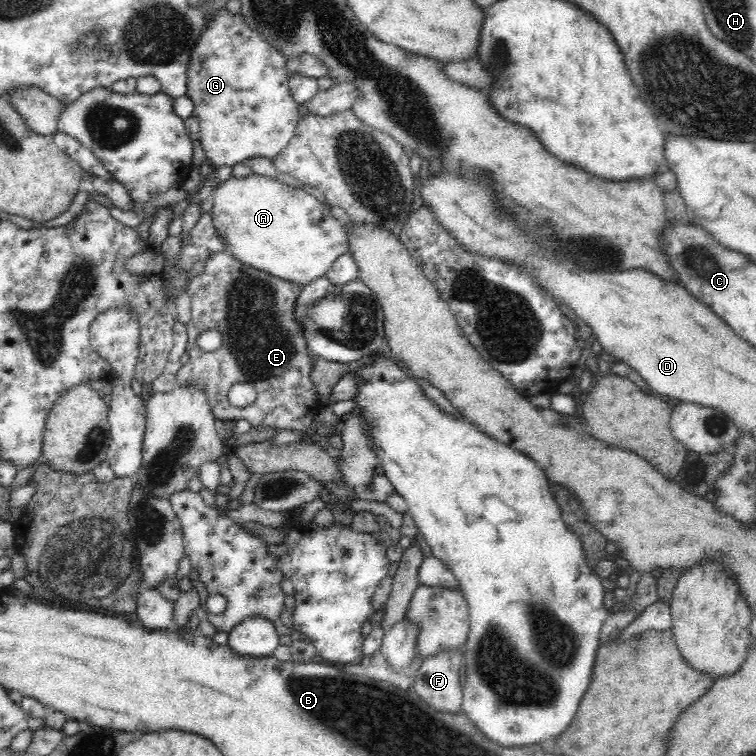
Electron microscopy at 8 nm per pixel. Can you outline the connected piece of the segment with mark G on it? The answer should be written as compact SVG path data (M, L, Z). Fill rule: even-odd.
M222 7L210 18L190 54L185 96L194 104L191 116L199 122L199 141L214 169L257 157L272 160L294 136L299 104L288 89L286 62L288 58L254 33L241 14L233 16Z

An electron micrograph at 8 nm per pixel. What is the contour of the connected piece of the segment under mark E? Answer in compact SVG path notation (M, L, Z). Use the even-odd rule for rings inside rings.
M227 249L213 254L204 261L205 267L202 273L193 277L187 286L192 303L191 318L186 325L189 361L176 373L177 384L201 386L216 420L226 422L226 420L244 419L254 428L269 426L278 432L296 430L301 432L303 439L308 437L314 416L323 407L311 379L313 355L308 352L301 326L293 315L302 286L246 266L237 261ZM208 329L216 329L222 333L222 346L216 352L202 352L197 345L197 336ZM238 382L251 384L257 390L257 397L250 406L236 410L231 405L227 392Z

